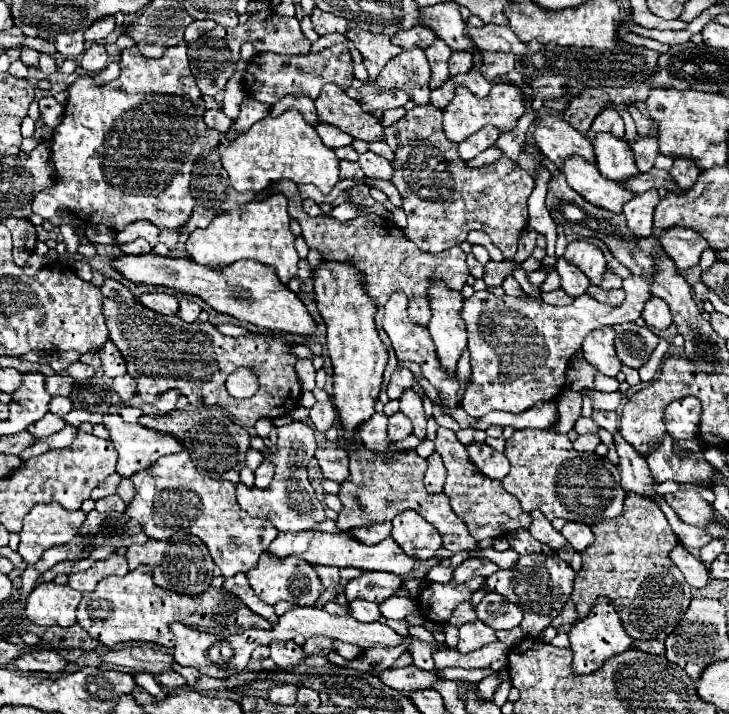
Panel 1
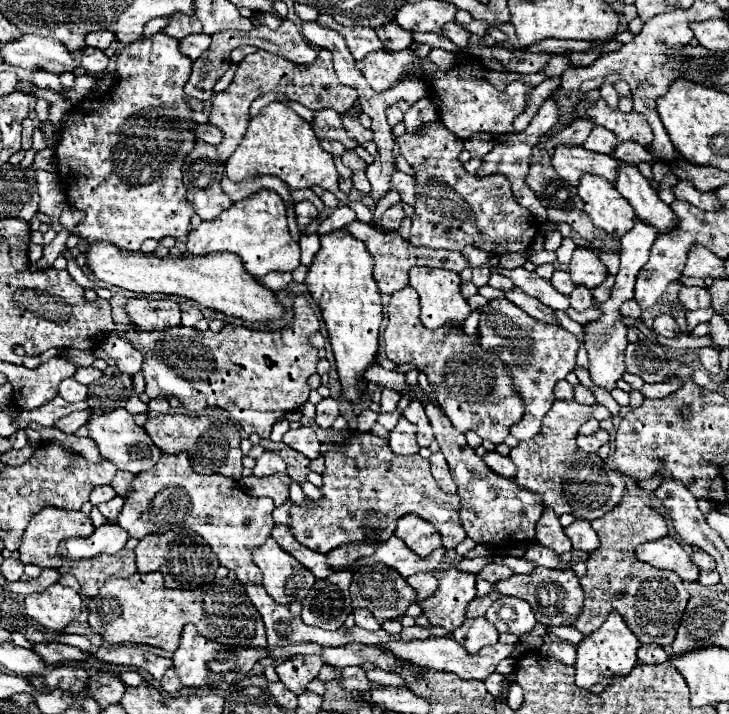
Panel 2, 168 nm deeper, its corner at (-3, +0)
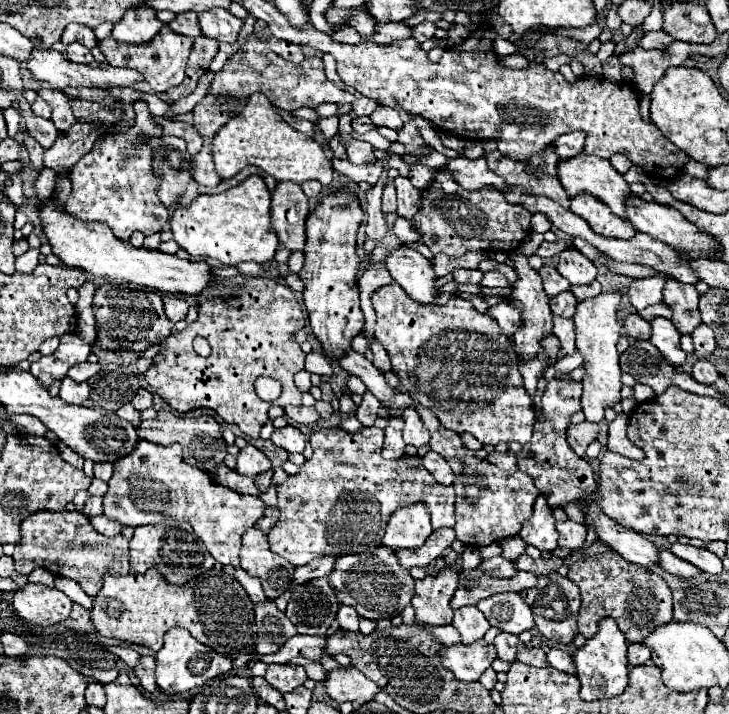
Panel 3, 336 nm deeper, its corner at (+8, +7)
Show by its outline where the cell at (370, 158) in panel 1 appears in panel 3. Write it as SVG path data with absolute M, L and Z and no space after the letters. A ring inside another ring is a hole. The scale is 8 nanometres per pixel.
M397 177L395 187L397 187L397 215L405 217L407 221L413 221L413 217L421 209L421 193L405 177Z

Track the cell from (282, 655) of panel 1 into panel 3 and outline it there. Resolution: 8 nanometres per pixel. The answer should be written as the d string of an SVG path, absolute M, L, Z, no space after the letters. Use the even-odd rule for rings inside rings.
M269 665L265 679L277 691L289 693L289 691L303 685L303 681L307 679L307 673L295 665Z

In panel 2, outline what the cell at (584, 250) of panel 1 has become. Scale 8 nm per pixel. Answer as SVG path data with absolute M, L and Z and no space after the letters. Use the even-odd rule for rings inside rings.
M576 248L570 260L570 276L574 284L584 284L596 288L606 278L606 266L598 260L598 254L592 248Z

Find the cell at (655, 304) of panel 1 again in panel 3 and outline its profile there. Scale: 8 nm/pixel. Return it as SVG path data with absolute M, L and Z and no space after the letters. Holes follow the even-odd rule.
M659 317L651 321L651 329L653 329L653 335L649 341L659 349L665 361L669 361L673 367L681 367L685 363L687 353L679 345L681 335L677 333L677 329L673 329L673 323L669 319Z

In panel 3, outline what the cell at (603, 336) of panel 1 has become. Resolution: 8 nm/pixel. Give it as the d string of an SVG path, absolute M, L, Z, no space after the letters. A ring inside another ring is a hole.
M601 293L593 299L585 299L577 303L577 311L573 315L575 321L575 333L577 333L577 351L585 355L585 367L587 373L583 377L583 395L581 395L581 407L585 413L585 419L593 423L603 421L603 413L607 407L613 407L621 401L621 367L619 367L619 353L617 353L617 339L621 335L621 325L615 317L617 305L621 301L619 293Z

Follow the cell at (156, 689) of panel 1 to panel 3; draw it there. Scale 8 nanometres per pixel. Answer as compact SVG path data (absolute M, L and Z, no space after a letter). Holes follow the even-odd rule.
M83 667L81 669L81 675L85 675L87 679L91 679L91 681L97 681L97 683L109 683L109 681L113 681L115 677L117 677L117 671L103 671L103 669L89 669L89 667Z

